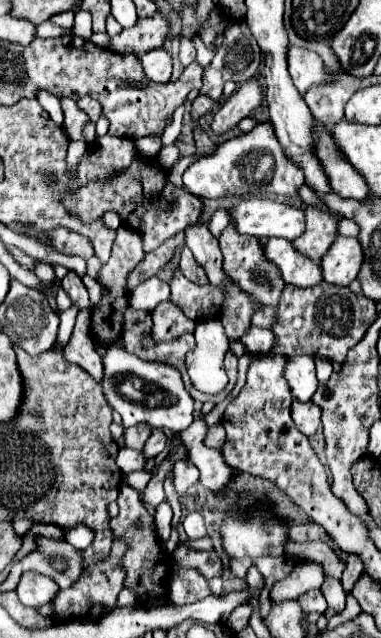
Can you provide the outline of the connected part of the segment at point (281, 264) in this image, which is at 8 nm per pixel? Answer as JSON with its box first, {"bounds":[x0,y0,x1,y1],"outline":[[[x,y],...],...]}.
{"bounds":[264,238,322,288],"outline":[[[270,238],[264,246],[264,258],[280,268],[284,284],[308,288],[322,282],[320,266],[296,252],[292,242],[284,238]]]}

